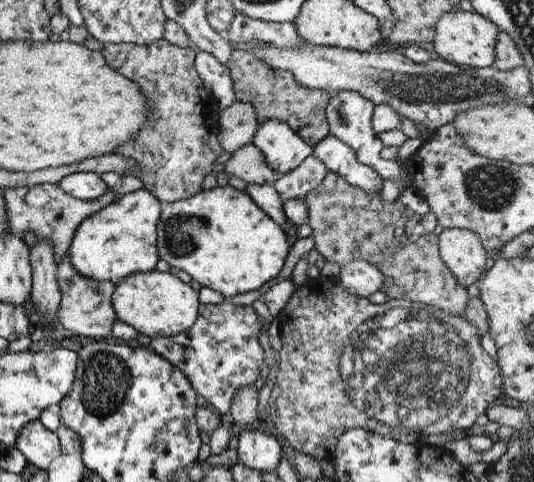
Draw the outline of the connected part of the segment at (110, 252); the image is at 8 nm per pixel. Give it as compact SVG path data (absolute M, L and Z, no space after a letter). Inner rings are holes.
M135 190L83 218L67 247L73 268L85 278L107 280L113 284L133 272L155 269L158 260L155 225L161 213L160 205L150 191Z

